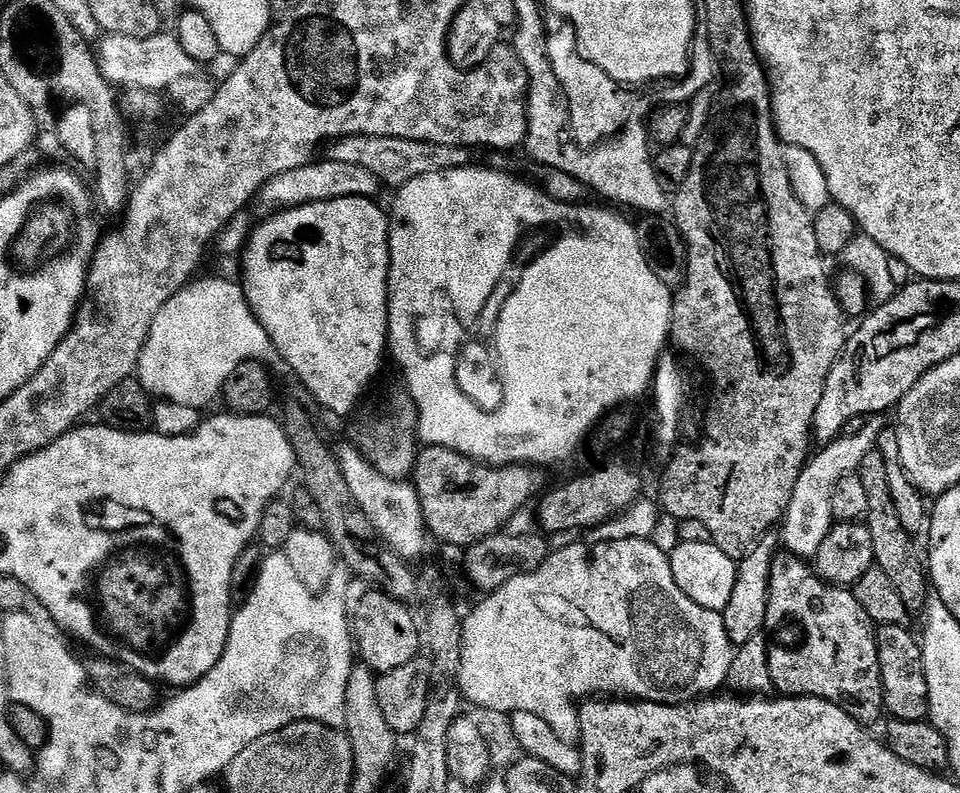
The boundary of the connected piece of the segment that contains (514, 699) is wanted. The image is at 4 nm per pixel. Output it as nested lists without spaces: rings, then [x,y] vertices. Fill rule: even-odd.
[[[651,539],[644,540],[628,540],[628,541],[616,541],[616,542],[602,542],[601,544],[589,544],[587,542],[581,542],[581,544],[568,544],[565,548],[560,548],[553,551],[546,557],[545,561],[532,573],[522,573],[521,576],[515,576],[512,580],[505,582],[501,588],[495,592],[489,592],[483,597],[484,601],[473,610],[469,616],[463,617],[462,623],[464,626],[464,633],[462,634],[462,658],[460,659],[460,694],[465,701],[476,700],[476,708],[484,709],[486,711],[500,711],[513,713],[516,711],[526,711],[529,714],[536,714],[539,718],[542,718],[543,722],[546,722],[547,726],[550,726],[550,730],[562,740],[569,742],[576,742],[580,739],[580,714],[578,711],[578,705],[589,698],[627,698],[630,700],[648,700],[651,704],[682,704],[689,700],[697,698],[703,698],[709,694],[716,694],[721,691],[727,685],[728,675],[730,674],[730,663],[728,662],[728,648],[733,645],[730,642],[730,638],[724,640],[726,635],[726,626],[720,628],[720,623],[724,621],[723,616],[716,620],[716,614],[714,616],[708,616],[708,609],[704,609],[700,612],[702,606],[698,605],[696,608],[692,608],[692,600],[683,592],[675,582],[674,574],[671,572],[671,562],[669,560],[669,553],[660,549],[658,545],[652,544]],[[544,628],[564,628],[564,632],[547,632]]]

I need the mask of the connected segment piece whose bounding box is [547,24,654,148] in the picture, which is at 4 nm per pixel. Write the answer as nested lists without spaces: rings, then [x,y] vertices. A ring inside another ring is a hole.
[[[569,24],[559,26],[554,36],[547,37],[547,49],[554,82],[566,110],[566,118],[562,124],[563,141],[579,143],[581,138],[588,138],[586,148],[592,148],[608,140],[606,132],[615,137],[626,125],[646,124],[654,106],[651,98],[642,98],[638,94],[628,98],[626,94],[622,94],[616,88],[617,81],[606,75],[603,67],[594,66],[582,58],[576,47],[576,29]]]

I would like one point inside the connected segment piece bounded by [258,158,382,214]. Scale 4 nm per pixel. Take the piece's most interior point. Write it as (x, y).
(323, 180)

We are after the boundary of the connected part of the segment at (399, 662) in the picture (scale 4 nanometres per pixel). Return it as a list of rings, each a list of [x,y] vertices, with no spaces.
[[[368,590],[360,600],[360,605],[355,605],[354,611],[350,616],[350,631],[354,637],[354,648],[358,653],[362,664],[371,669],[376,674],[383,674],[388,671],[396,670],[400,666],[406,665],[422,652],[422,628],[416,625],[414,617],[408,613],[409,605],[388,596],[382,590]]]

